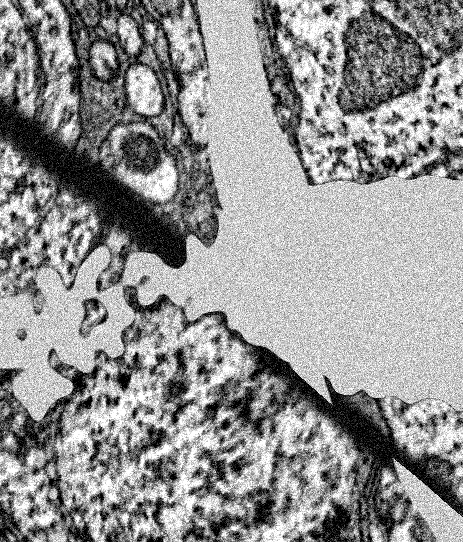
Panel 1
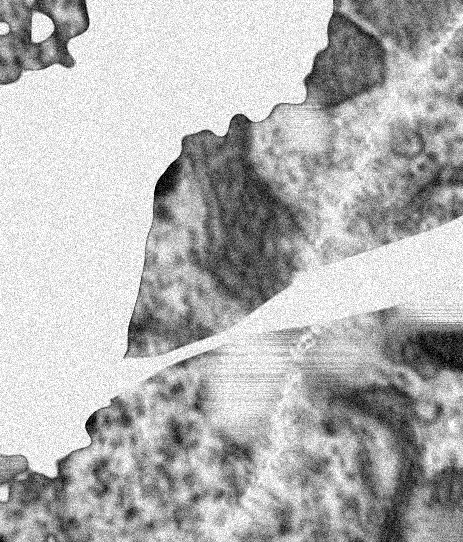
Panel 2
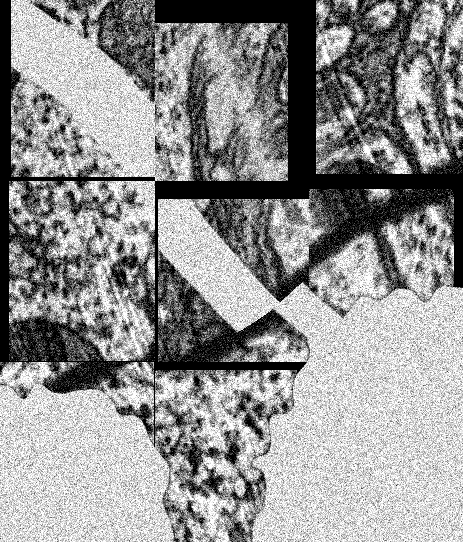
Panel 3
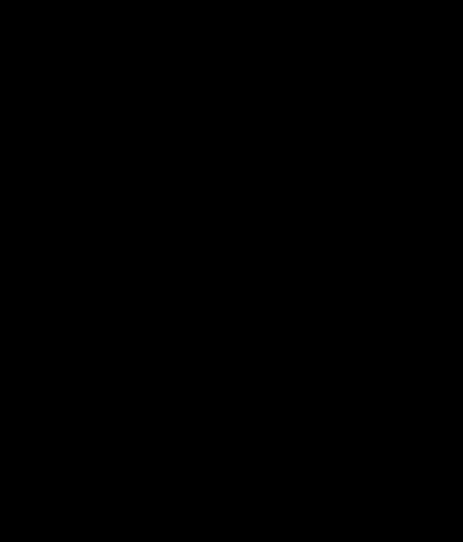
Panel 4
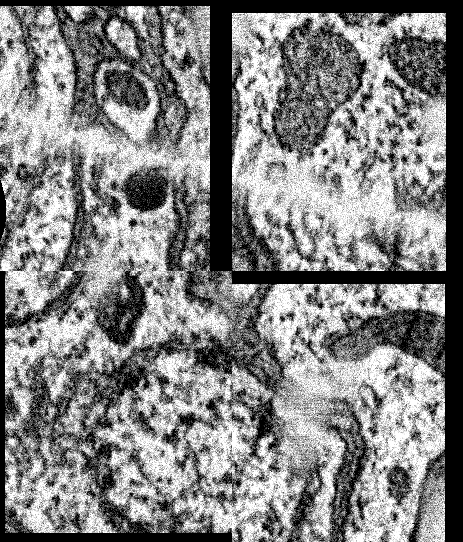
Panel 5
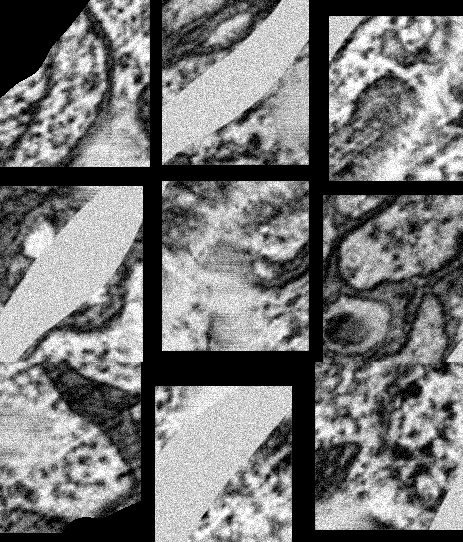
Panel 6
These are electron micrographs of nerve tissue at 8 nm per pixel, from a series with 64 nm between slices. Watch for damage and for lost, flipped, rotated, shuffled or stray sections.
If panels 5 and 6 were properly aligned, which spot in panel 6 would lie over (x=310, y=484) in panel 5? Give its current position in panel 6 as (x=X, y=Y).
(x=303, y=218)

